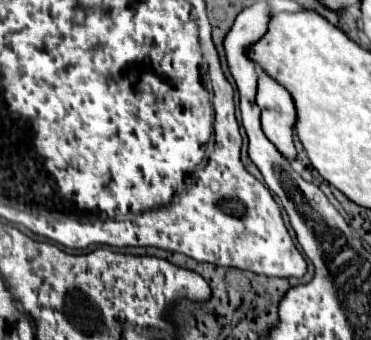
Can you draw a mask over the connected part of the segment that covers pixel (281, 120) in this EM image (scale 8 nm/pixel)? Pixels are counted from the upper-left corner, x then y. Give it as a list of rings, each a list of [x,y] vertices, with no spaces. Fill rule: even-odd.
[[[261,74],[257,86],[257,106],[261,108],[263,132],[275,144],[275,148],[293,162],[297,158],[297,152],[293,146],[295,106],[291,94],[273,78]]]

